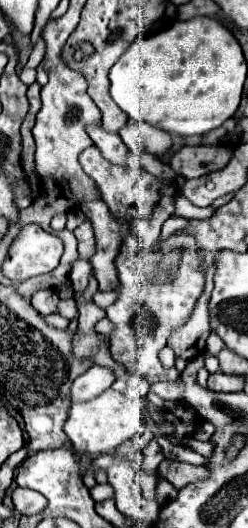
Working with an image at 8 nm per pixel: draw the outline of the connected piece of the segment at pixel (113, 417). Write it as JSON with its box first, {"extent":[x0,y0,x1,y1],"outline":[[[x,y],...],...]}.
{"extent":[64,389,144,455],"outline":[[[106,389],[102,395],[74,403],[68,411],[68,419],[64,423],[64,433],[74,445],[76,453],[88,453],[88,455],[100,455],[110,453],[118,445],[122,445],[128,439],[134,439],[138,433],[144,431],[144,413],[142,407],[126,397],[124,393],[118,393],[114,389]]]}

